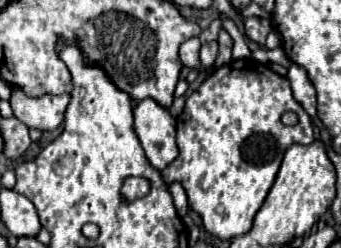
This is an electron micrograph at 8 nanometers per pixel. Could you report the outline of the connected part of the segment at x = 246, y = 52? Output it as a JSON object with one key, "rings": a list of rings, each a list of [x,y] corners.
{"rings":[[[222,16],[222,26],[224,26],[224,28],[228,28],[228,34],[230,34],[230,36],[232,36],[232,40],[234,40],[234,58],[236,58],[236,60],[238,60],[238,58],[248,58],[248,56],[250,56],[250,48],[246,46],[244,34],[240,34],[240,32],[238,32],[236,24],[234,24],[230,18]]]}

